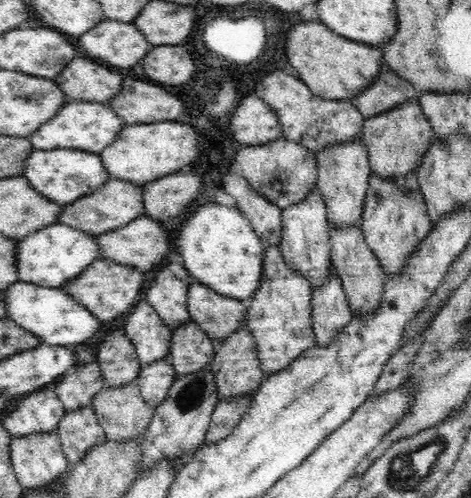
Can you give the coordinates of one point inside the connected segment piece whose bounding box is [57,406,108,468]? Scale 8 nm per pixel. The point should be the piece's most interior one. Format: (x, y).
(78, 430)

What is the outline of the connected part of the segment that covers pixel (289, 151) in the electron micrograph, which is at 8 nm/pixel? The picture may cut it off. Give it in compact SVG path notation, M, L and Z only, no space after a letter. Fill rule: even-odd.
M286 138L268 144L258 144L258 146L242 145L233 160L255 192L280 210L300 204L310 192L314 192L317 179L314 152Z

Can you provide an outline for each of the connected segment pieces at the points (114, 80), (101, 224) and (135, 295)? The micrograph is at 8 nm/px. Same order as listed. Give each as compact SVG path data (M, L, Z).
M74 58L54 80L69 102L106 104L120 92L126 79L86 58Z
M110 177L107 183L104 183L95 191L88 194L88 196L82 196L74 204L64 205L58 223L65 224L88 235L99 235L103 232L114 231L115 228L122 228L131 220L145 215L144 191L140 185Z
M98 259L88 265L81 275L69 280L59 289L67 292L80 306L87 308L88 312L104 323L128 314L138 301L143 300L147 280L148 274L142 270Z

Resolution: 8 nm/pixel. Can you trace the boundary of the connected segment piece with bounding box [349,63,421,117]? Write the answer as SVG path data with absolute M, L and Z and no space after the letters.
M385 63L380 66L380 76L349 102L365 117L379 115L404 104L408 100L419 100L421 92L414 85L391 71Z

